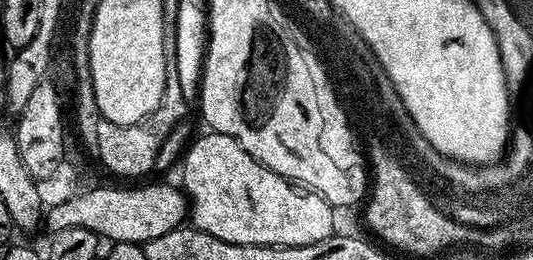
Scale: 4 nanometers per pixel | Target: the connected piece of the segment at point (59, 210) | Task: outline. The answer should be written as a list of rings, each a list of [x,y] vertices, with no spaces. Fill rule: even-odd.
[[[130,184],[127,190],[117,190],[114,186],[98,186],[95,190],[79,193],[72,200],[68,200],[64,204],[56,204],[49,207],[44,214],[44,226],[47,231],[63,230],[64,228],[72,228],[73,226],[83,226],[88,228],[99,239],[106,240],[110,238],[111,243],[116,242],[136,242],[145,244],[151,238],[156,236],[164,236],[164,232],[179,229],[183,225],[182,222],[188,218],[188,198],[185,193],[177,185],[174,186],[138,186],[142,184]]]

